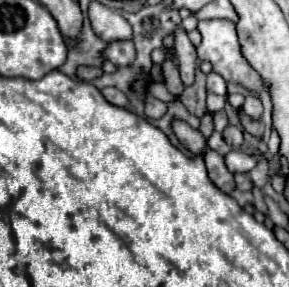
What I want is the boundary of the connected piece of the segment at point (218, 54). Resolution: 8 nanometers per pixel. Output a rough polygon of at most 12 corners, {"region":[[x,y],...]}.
{"region":[[202,20],[196,48],[226,82],[266,92],[230,20]]}

